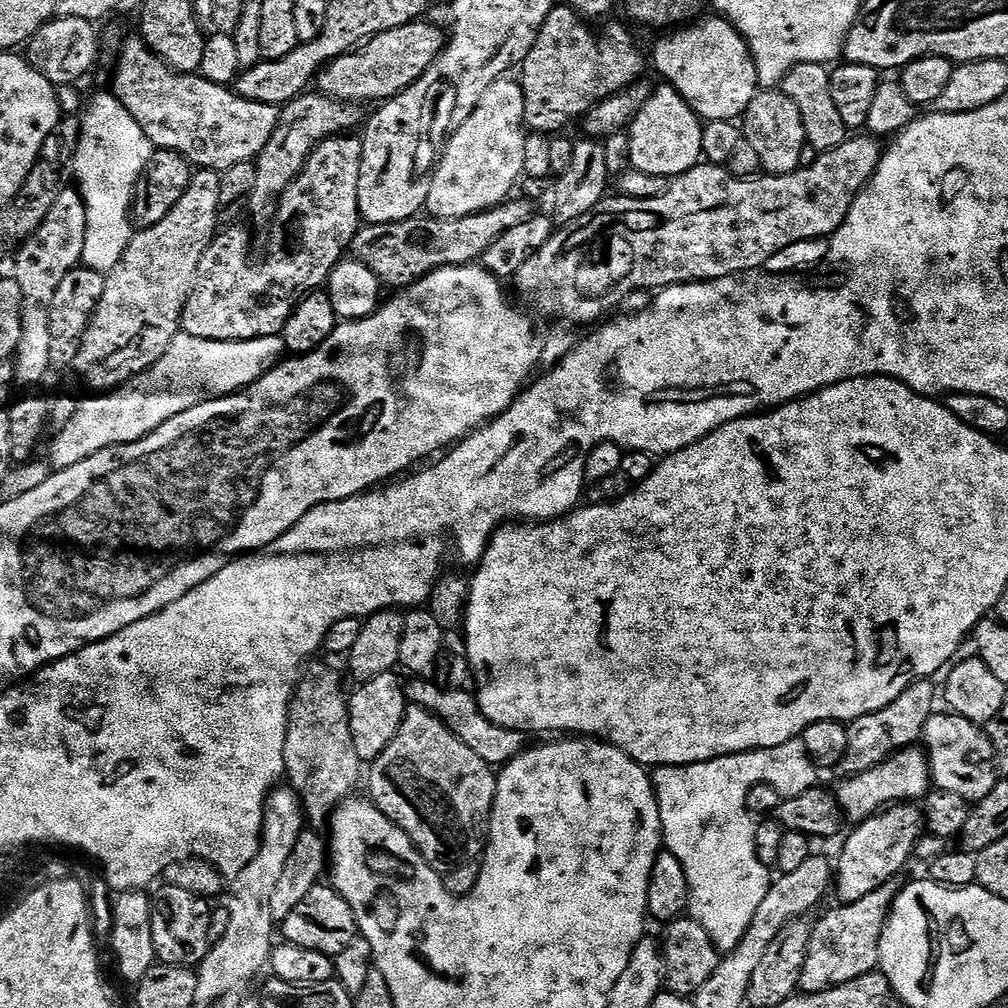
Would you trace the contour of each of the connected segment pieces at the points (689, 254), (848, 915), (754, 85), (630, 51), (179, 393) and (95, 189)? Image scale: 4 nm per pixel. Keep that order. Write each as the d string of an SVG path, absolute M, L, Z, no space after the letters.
M856 134L842 146L819 153L814 166L799 167L785 176L764 174L755 180L743 180L731 176L727 167L701 162L675 177L658 198L635 200L612 194L594 206L590 214L553 231L550 242L518 270L514 284L525 300L523 303L537 317L549 316L568 324L595 325L605 319L603 316L607 312L623 305L628 297L648 290L644 288L659 290L675 284L701 284L703 280L755 273L785 246L807 239L828 238L838 231L856 196L876 173L881 155L882 144L877 137Z
M899 883L883 884L874 890L874 894L858 898L858 902L835 906L820 921L812 924L810 950L806 954L806 964L802 966L800 992L830 990L834 986L842 986L842 982L854 982L854 978L862 978L862 974L877 971L882 930L900 890Z
M701 18L687 26L677 27L669 31L650 52L650 64L656 67L656 72L661 76L663 83L674 89L691 106L701 121L710 120L736 120L743 117L751 104L751 100L758 93L760 83L756 73L756 63L748 49L748 43L742 38L739 30L727 18L708 20Z
M557 6L542 22L538 38L518 72L524 91L524 122L533 133L559 133L571 120L579 121L607 96L623 92L645 75L645 53L640 53L622 25L610 25L604 36L595 36L588 28L567 6Z
M181 330L164 351L164 360L167 361L163 365L164 388L151 392L152 384L144 378L139 381L140 388L121 386L107 394L93 395L93 400L81 403L74 415L65 421L66 428L61 430L52 446L51 467L59 470L78 466L78 462L86 462L86 458L110 446L138 442L170 418L190 410L202 400L217 400L219 396L231 396L233 392L247 388L275 368L285 352L283 335L214 342L194 338Z
M116 95L100 96L89 106L88 114L84 120L82 119L80 141L76 147L76 162L74 165L74 180L78 185L80 196L83 197L84 204L87 206L88 214L83 267L107 274L118 266L122 254L126 254L128 244L132 241L134 235L134 220L132 217L134 197L148 165L152 162L153 155L153 146L146 138L142 126L138 126L134 114L130 114L130 110L126 106L122 106L122 102Z

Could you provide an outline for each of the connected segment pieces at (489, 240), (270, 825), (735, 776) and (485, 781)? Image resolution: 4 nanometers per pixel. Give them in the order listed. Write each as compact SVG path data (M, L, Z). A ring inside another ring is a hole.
M509 198L497 208L487 208L473 216L438 220L413 218L385 224L365 223L352 239L351 255L360 260L380 279L385 289L403 290L416 284L424 276L439 268L457 268L463 264L476 264L506 234L506 230L530 222L534 208L528 200Z
M280 786L275 789L269 795L268 806L264 809L264 834L260 841L260 849L258 854L254 858L254 862L250 862L250 866L246 866L246 870L242 870L242 874L236 876L230 884L230 896L232 892L232 901L227 901L226 907L230 910L230 930L226 930L226 938L215 941L209 947L206 958L199 964L198 971L196 972L196 977L198 978L198 994L196 995L197 1001L204 1002L204 1000L224 1000L227 996L232 996L235 992L240 992L260 971L267 969L269 967L270 961L272 959L272 949L274 947L274 939L272 940L272 927L274 927L274 921L272 919L272 911L270 910L270 898L274 898L274 889L278 887L278 881L282 878L282 870L286 870L286 862L290 862L290 854L294 854L294 846L298 842L300 833L305 831L306 828L306 813L304 811L304 805L302 803L301 797L295 787Z
M800 738L782 742L782 746L756 748L753 752L730 754L714 758L710 762L666 766L651 773L652 787L656 790L656 801L662 818L663 847L672 852L674 858L682 862L682 870L686 870L688 912L691 919L700 923L702 930L708 932L708 937L721 953L733 952L744 940L744 935L752 925L754 914L758 914L758 906L762 906L762 898L766 898L768 887L774 882L770 870L762 866L762 862L758 862L754 846L757 821L750 815L746 806L746 794L750 794L750 786L769 784L774 786L774 790L778 790L781 798L794 798L817 787L816 775L816 764Z
M409 707L398 734L394 734L394 742L390 742L382 755L371 761L369 768L372 769L366 772L367 795L377 810L386 814L390 822L397 824L412 839L431 868L443 874L460 864L470 864L483 857L490 836L497 773L486 761L478 758L464 741L460 741L434 713Z

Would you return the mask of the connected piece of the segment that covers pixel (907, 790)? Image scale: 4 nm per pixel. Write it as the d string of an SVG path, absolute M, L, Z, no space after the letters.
M913 746L903 748L901 752L886 758L886 762L874 766L874 770L866 770L857 776L844 778L844 781L834 788L834 795L840 804L841 813L847 819L849 816L852 822L859 822L868 820L877 812L894 804L923 801L932 787L927 755L923 747Z

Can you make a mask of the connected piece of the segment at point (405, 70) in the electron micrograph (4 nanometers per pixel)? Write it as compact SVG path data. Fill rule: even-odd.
M419 19L413 24L386 30L373 40L369 40L367 44L357 48L356 51L339 56L333 64L328 64L321 70L318 77L319 91L329 96L331 100L340 100L343 104L367 106L367 104L375 105L377 102L393 100L398 93L405 92L411 84L418 82L418 78L422 78L422 74L426 74L426 70L430 70L430 66L435 64L436 59L442 54L446 43L445 29L443 32L436 24L424 23L423 19Z

